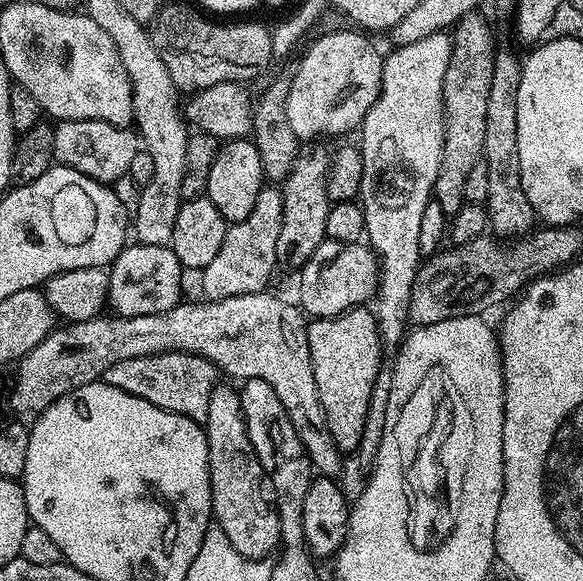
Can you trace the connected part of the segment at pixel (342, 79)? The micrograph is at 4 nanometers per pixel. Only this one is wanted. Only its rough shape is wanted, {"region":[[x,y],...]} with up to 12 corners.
{"region":[[360,30],[296,60],[287,121],[299,141],[356,132],[381,92]]}

